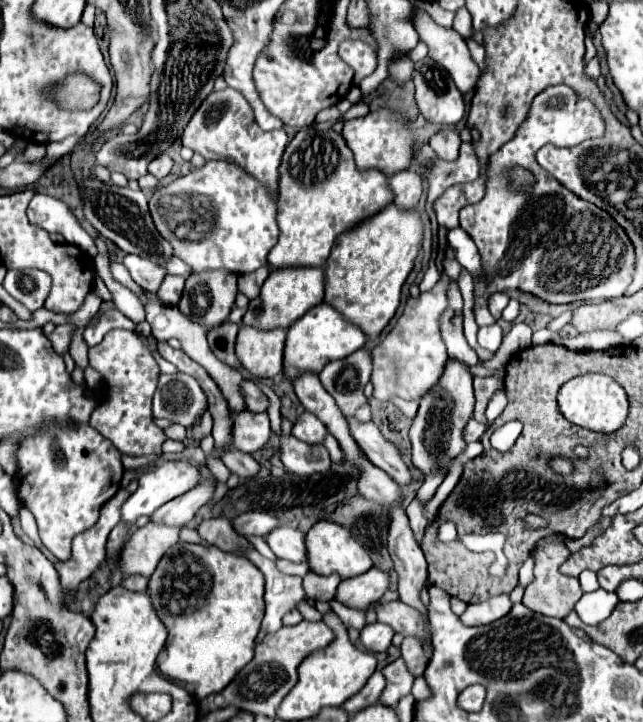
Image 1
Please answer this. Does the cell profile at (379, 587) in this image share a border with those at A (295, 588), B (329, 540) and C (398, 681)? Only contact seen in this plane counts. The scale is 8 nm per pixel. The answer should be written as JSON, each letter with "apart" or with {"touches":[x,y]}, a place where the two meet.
{"A":"apart","B":{"touches":[359,574]},"C":"apart"}

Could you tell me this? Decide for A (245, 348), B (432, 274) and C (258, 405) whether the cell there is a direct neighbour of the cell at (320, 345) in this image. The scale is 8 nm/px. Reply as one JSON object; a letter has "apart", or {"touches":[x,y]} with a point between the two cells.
{"A":{"touches":[283,349]},"B":"apart","C":"apart"}

